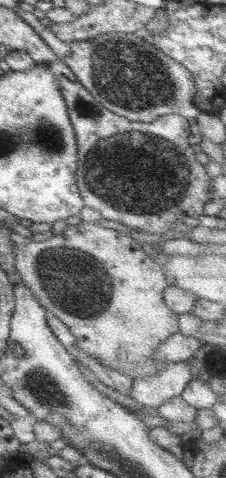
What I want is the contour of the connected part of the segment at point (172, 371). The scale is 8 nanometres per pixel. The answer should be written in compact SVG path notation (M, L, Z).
M188 362L167 363L153 376L130 382L129 398L145 408L156 409L163 402L180 396L185 385L193 379Z

